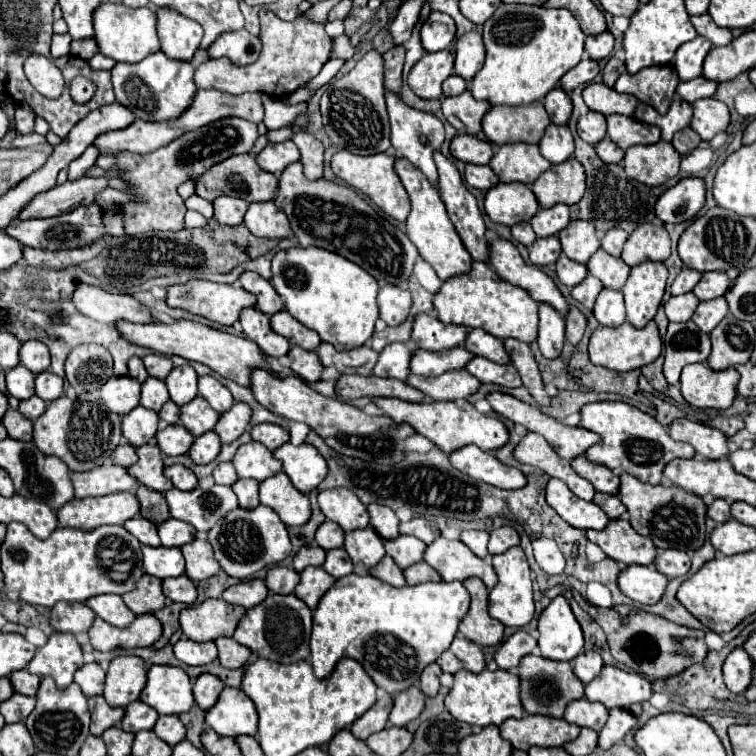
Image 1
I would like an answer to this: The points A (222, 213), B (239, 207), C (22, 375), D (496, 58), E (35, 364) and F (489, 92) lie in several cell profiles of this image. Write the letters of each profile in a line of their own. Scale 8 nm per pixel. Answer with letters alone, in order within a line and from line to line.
A B
C
D F
E

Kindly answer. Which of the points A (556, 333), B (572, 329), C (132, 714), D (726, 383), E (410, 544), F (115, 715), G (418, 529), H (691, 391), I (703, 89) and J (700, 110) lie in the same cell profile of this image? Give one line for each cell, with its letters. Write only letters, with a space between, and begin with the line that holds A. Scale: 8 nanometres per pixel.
A
B
C
D H
E
F
G
I
J

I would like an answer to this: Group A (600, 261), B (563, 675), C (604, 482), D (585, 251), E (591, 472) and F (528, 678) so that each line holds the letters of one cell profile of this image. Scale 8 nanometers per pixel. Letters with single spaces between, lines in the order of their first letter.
A
B F
C E
D

